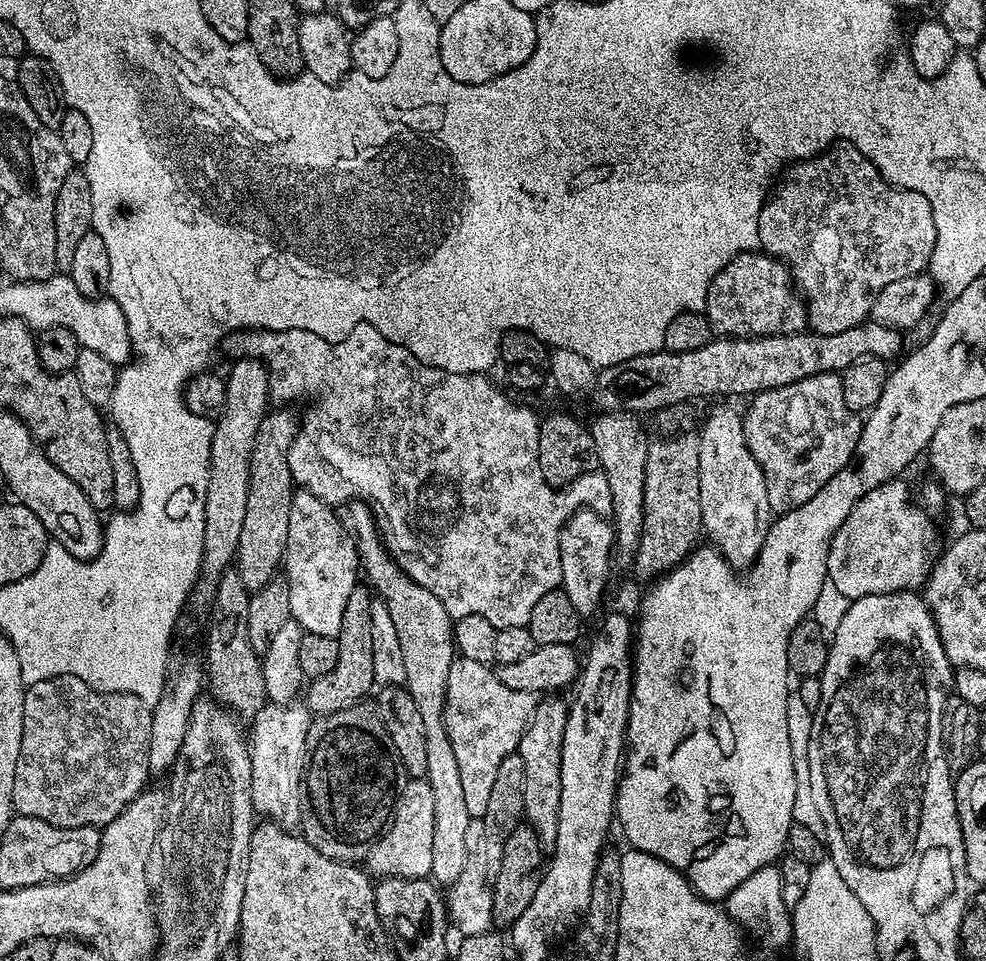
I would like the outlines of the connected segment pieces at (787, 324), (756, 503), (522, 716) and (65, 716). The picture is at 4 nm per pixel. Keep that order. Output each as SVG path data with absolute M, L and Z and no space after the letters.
M763 250L738 254L718 270L704 312L713 333L720 336L781 336L808 328L808 305L792 283L791 270Z
M716 408L708 416L708 421L698 428L700 445L698 446L698 486L702 498L702 532L709 536L717 552L727 558L729 564L737 570L751 569L756 555L762 550L766 540L768 526L774 519L770 498L766 498L766 478L746 446L746 434L741 413L732 408Z
M461 655L450 662L444 695L444 728L458 762L463 801L473 818L486 814L490 790L494 790L494 774L502 766L502 758L519 749L520 735L537 703L537 693L511 689L489 665Z
M58 674L54 678L33 680L27 685L25 694L25 718L23 719L21 757L18 758L17 774L14 781L13 806L21 816L33 816L42 822L50 822L54 826L63 828L77 828L90 826L100 828L109 824L128 805L135 796L145 791L144 784L150 779L148 767L150 766L150 726L152 725L152 709L147 708L141 700L134 698L134 694L126 694L119 690L94 691L86 686L82 678L74 678L71 674Z

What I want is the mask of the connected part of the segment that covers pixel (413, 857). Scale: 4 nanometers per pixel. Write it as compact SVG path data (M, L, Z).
M412 778L407 782L409 784L399 789L394 801L390 823L385 827L379 839L367 849L369 852L366 868L373 877L412 876L416 880L431 877L434 862L434 790L430 790L428 781L424 778Z

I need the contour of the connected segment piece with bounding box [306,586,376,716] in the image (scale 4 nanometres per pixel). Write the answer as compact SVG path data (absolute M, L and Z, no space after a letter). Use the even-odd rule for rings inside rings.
M358 586L350 594L350 598L346 601L346 610L342 610L340 633L335 636L338 642L338 663L334 665L334 670L322 674L322 678L314 678L307 685L306 707L309 713L328 716L343 708L357 707L361 703L359 700L368 691L369 693L373 691L376 684L370 626L370 610L373 603L373 593L367 587Z

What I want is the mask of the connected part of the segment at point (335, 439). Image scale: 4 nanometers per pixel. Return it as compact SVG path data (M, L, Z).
M356 328L356 332L349 330L352 336L346 334L344 340L330 341L326 338L318 338L318 334L310 334L306 330L296 330L296 338L292 342L292 346L298 346L298 352L272 352L268 354L268 362L264 365L268 371L268 395L273 401L277 400L279 396L292 396L292 392L300 392L300 388L328 388L328 392L332 392L332 388L368 388L368 392L388 392L388 400L384 400L384 420L388 420L388 424L392 424L392 428L298 428L294 442L288 451L288 463L292 471L292 479L301 489L312 492L318 498L322 498L330 505L339 505L339 500L343 496L352 496L348 498L359 498L361 501L367 502L372 510L373 516L376 518L376 527L380 530L382 543L389 556L392 557L395 565L399 568L405 576L409 576L414 582L418 582L426 590L430 590L430 594L434 594L438 598L438 602L442 602L442 606L446 606L448 615L452 617L453 621L466 618L470 614L482 614L482 618L486 618L486 622L490 622L490 626L494 626L497 630L505 628L506 626L525 626L530 618L530 610L534 606L534 602L538 602L538 598L542 598L542 594L550 594L550 590L560 588L560 579L562 578L562 558L560 557L560 527L568 521L569 516L573 516L579 508L589 508L601 514L611 513L612 499L610 498L610 482L606 482L606 474L599 470L595 472L587 472L578 477L574 482L565 484L560 487L553 487L546 482L546 478L542 478L542 470L538 470L538 434L540 433L540 420L535 416L530 409L524 404L515 404L511 400L511 395L503 396L494 385L487 379L484 374L473 374L467 376L466 374L450 374L446 370L438 370L429 364L423 364L418 358L414 358L414 354L410 354L408 348L402 347L400 344L394 343L392 340L387 340L384 335L376 328Z

